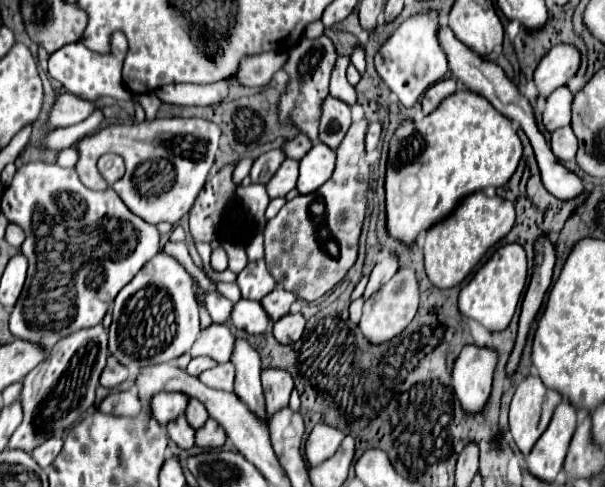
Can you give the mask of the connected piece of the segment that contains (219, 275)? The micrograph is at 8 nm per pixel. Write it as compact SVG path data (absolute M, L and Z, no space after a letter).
M202 258L204 260L204 264L206 264L206 270L208 270L208 274L216 280L216 282L234 282L236 280L236 274L234 272L230 272L230 270L226 270L226 272L214 272L212 268L210 268L210 262L208 262L208 258Z

